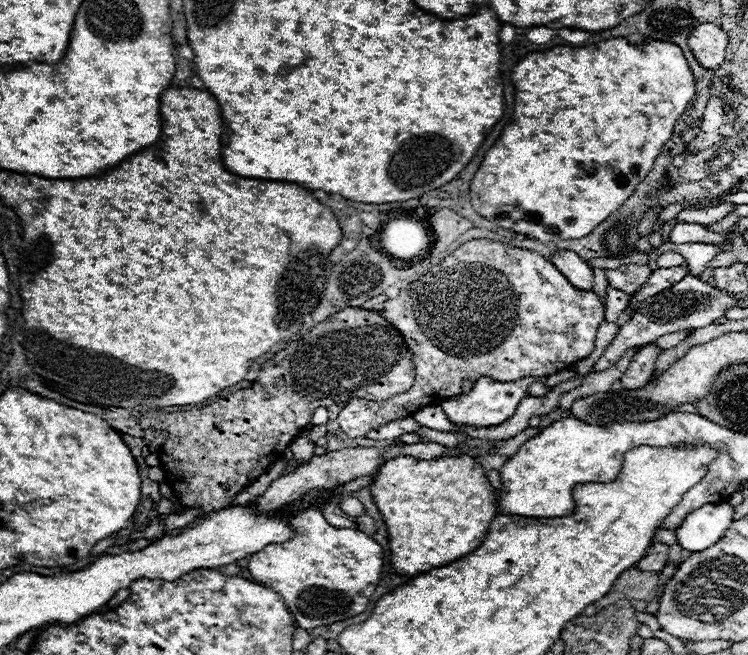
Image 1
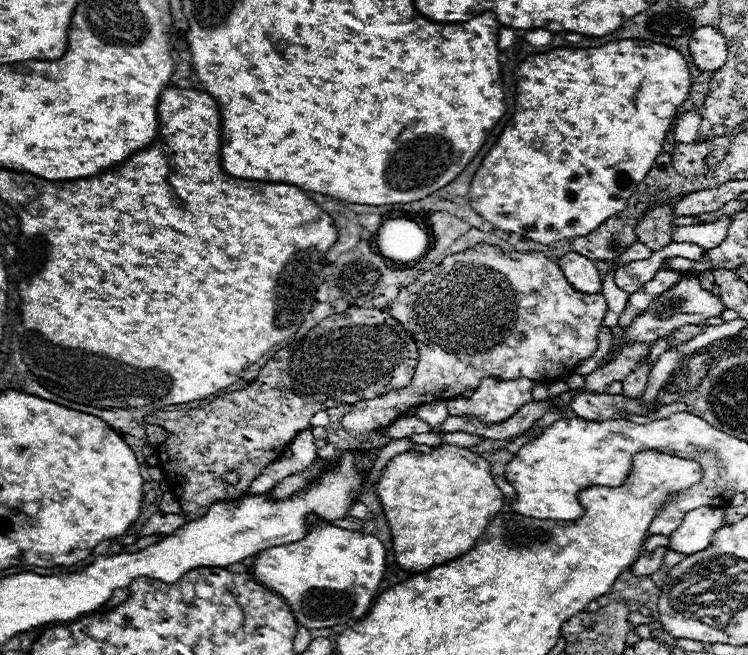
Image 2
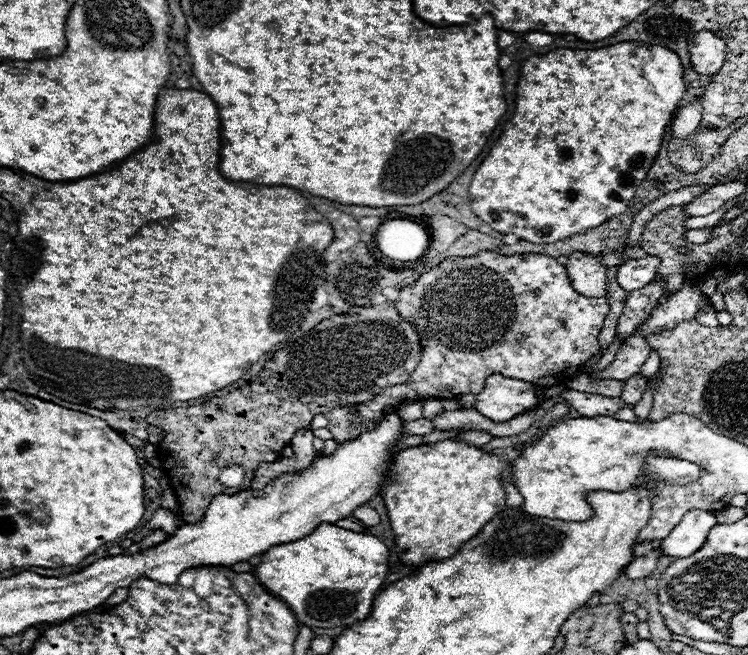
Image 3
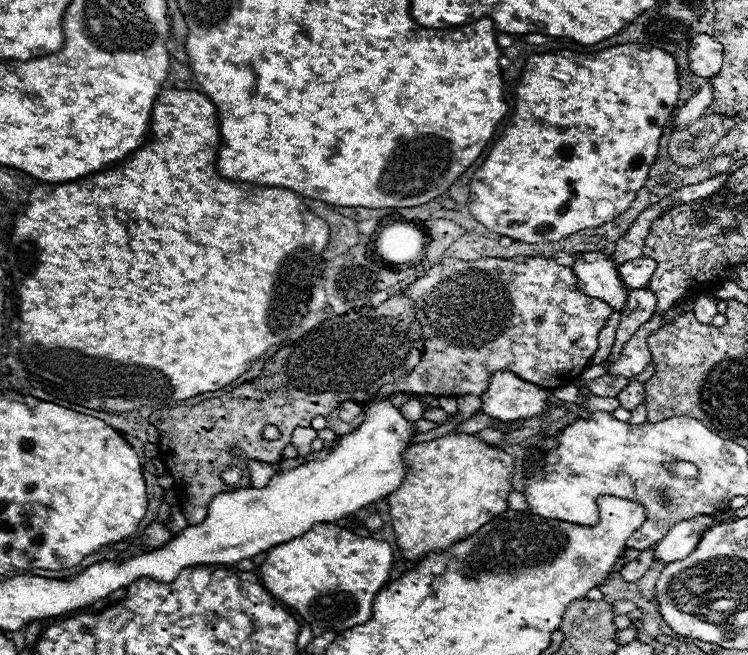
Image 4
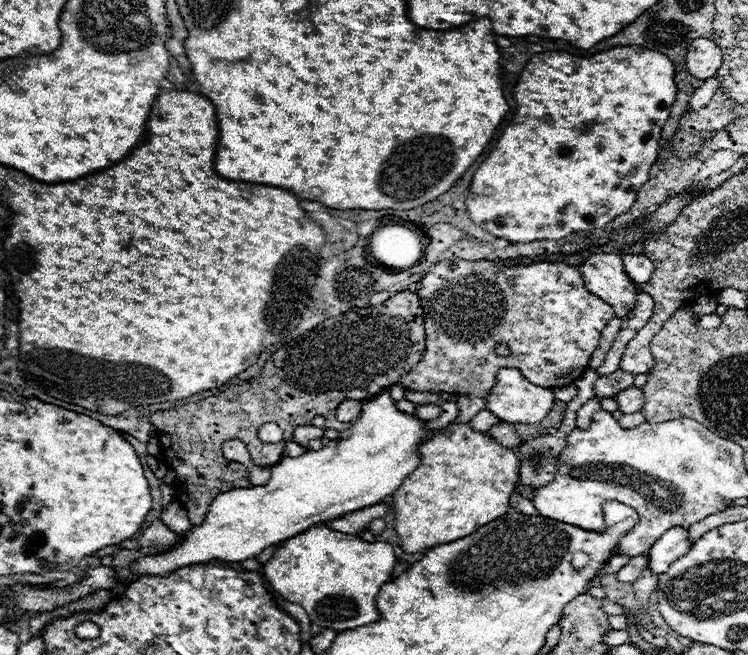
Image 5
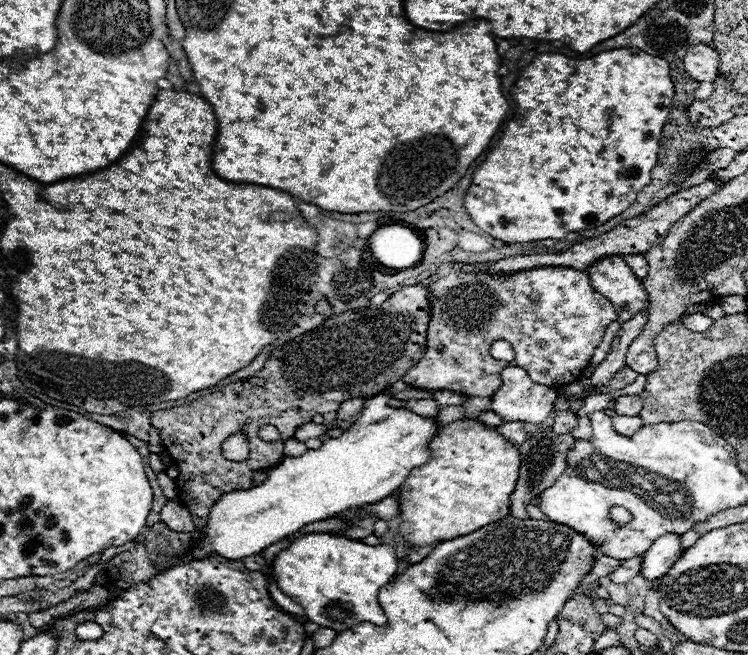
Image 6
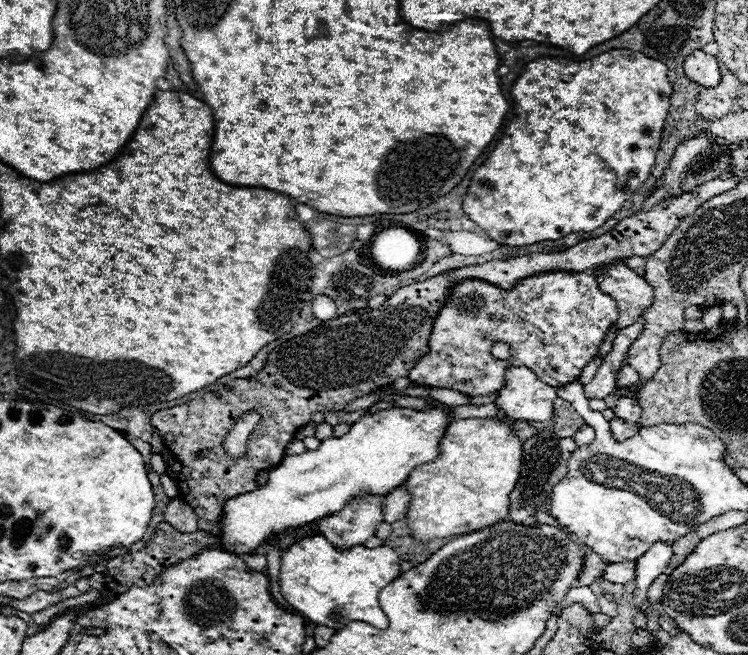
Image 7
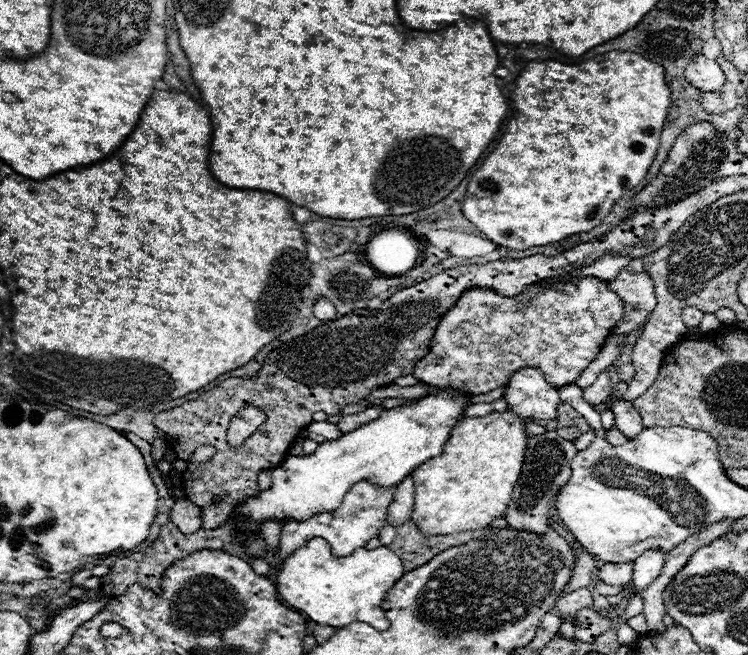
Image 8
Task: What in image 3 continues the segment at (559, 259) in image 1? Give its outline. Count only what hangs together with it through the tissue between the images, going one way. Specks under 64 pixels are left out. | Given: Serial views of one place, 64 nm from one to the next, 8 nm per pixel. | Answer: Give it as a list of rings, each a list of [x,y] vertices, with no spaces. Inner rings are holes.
[[[574,252],[568,256],[566,264],[568,276],[572,280],[572,286],[576,292],[582,292],[584,296],[608,296],[608,268],[598,262],[598,258],[582,252]]]

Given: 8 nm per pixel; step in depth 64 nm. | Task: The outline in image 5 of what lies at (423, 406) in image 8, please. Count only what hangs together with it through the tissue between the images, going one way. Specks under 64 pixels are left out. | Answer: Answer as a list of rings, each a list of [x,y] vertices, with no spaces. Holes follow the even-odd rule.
[[[380,392],[374,400],[364,402],[362,414],[352,428],[320,450],[308,450],[298,458],[284,456],[270,468],[270,480],[264,486],[222,492],[222,496],[212,500],[206,524],[186,532],[182,544],[174,550],[138,560],[132,570],[136,574],[168,576],[176,568],[208,560],[242,562],[258,556],[268,546],[306,532],[312,524],[336,520],[346,512],[378,504],[394,494],[420,464],[418,448],[426,432],[424,420],[398,410],[390,394]]]

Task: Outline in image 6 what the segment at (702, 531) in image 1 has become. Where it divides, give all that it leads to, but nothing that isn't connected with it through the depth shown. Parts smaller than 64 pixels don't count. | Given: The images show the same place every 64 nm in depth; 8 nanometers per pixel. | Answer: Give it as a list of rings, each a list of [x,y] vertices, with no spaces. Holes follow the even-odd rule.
[[[666,534],[654,540],[650,550],[642,554],[642,572],[640,576],[646,580],[656,580],[672,568],[672,564],[680,558],[680,536]]]

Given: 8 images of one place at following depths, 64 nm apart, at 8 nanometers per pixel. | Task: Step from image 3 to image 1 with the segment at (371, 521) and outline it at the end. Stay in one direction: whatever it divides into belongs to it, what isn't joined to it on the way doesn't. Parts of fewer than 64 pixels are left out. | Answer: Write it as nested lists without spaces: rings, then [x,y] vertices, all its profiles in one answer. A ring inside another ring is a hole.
[[[344,496],[340,504],[342,504],[342,510],[344,510],[348,516],[362,516],[362,514],[366,514],[366,512],[364,512],[364,506],[362,506],[356,498],[352,498],[352,496]]]

